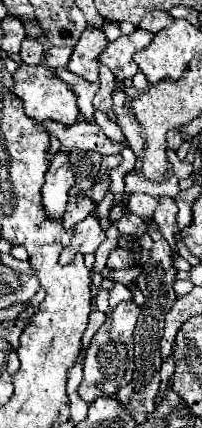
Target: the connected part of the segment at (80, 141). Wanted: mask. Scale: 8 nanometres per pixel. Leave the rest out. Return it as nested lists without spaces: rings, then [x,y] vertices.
[[[47,120],[47,132],[51,136],[55,136],[61,146],[65,146],[67,150],[95,150],[99,154],[115,154],[119,150],[125,148],[125,144],[115,144],[111,142],[103,130],[97,124],[91,122],[75,122],[71,126],[63,126],[59,122]]]

